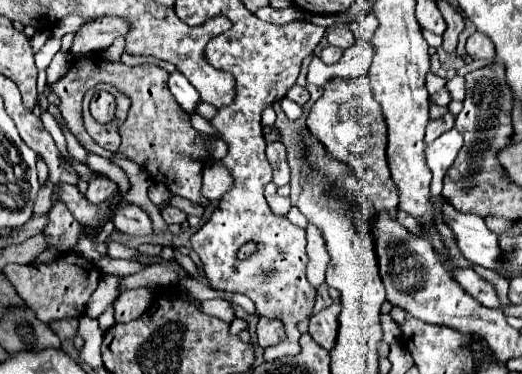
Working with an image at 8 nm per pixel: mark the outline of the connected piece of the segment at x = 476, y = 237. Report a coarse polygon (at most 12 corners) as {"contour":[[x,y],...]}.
{"contour":[[442,203],[460,253],[482,267],[500,263],[498,235],[482,217]]}

